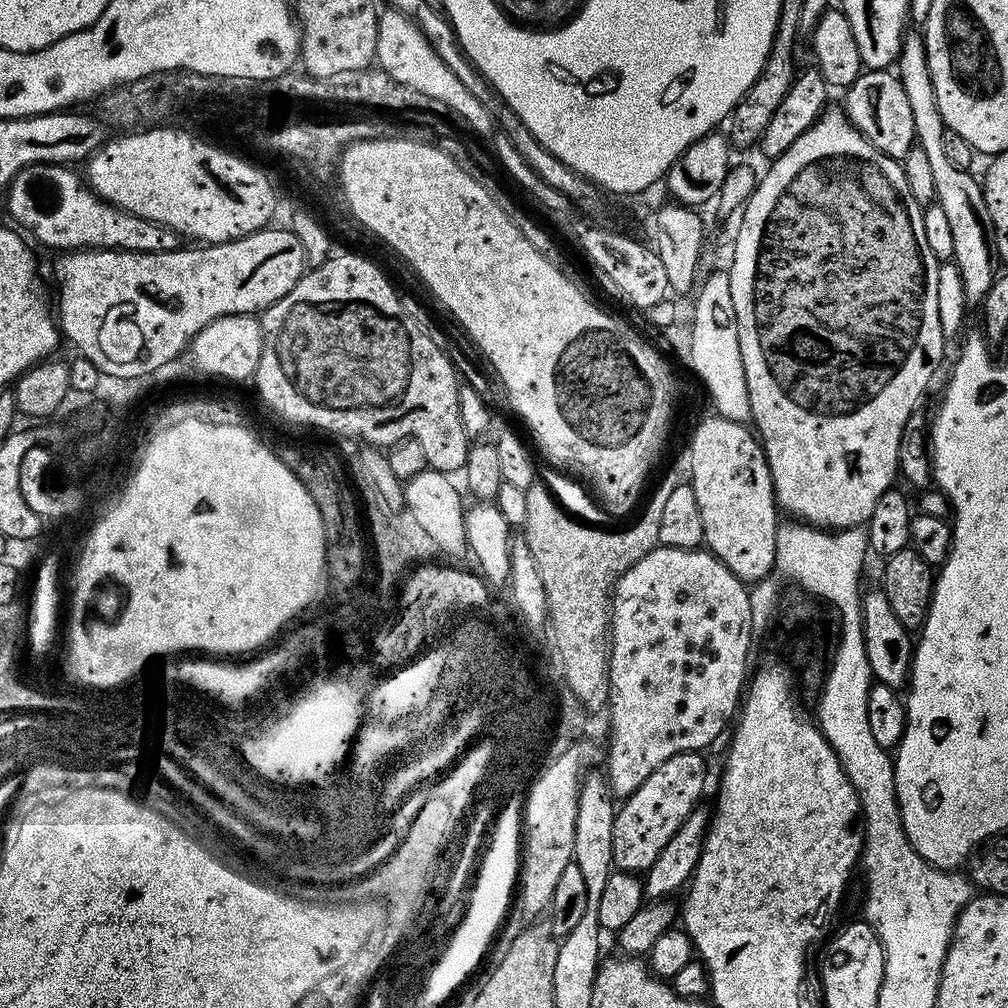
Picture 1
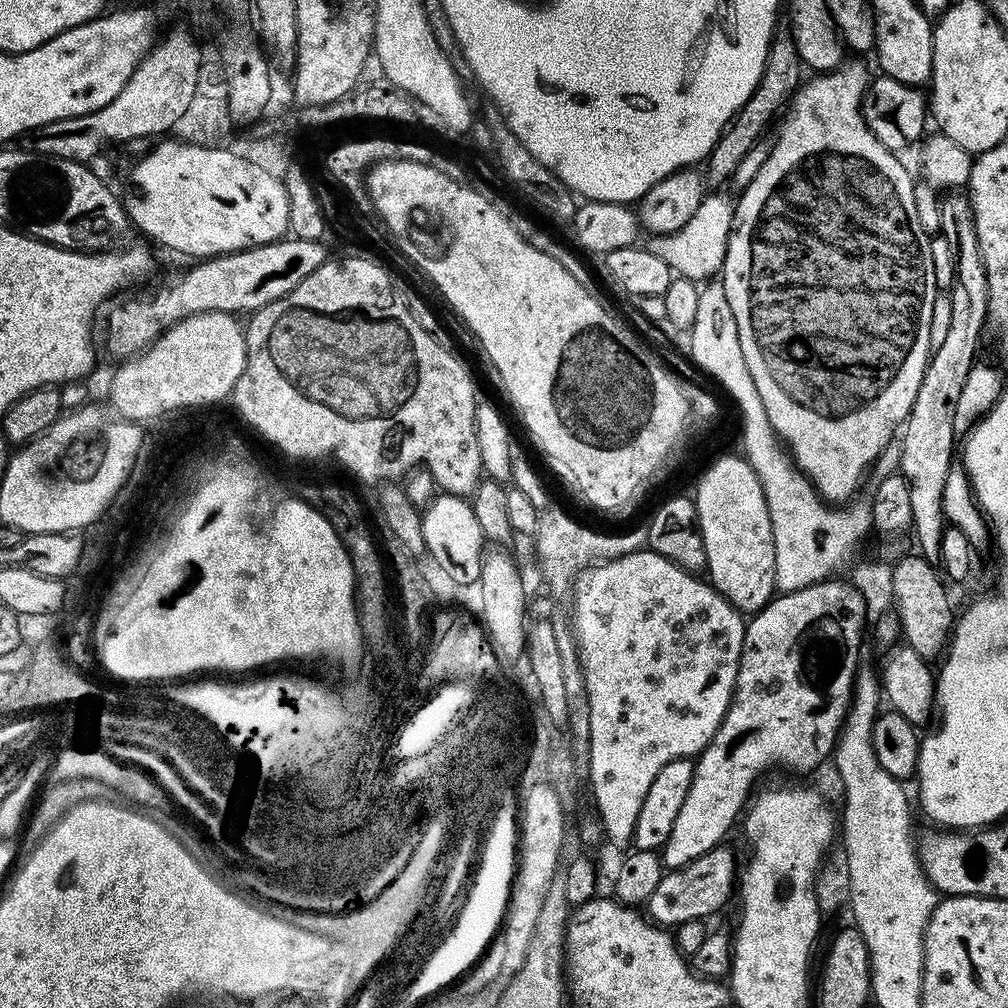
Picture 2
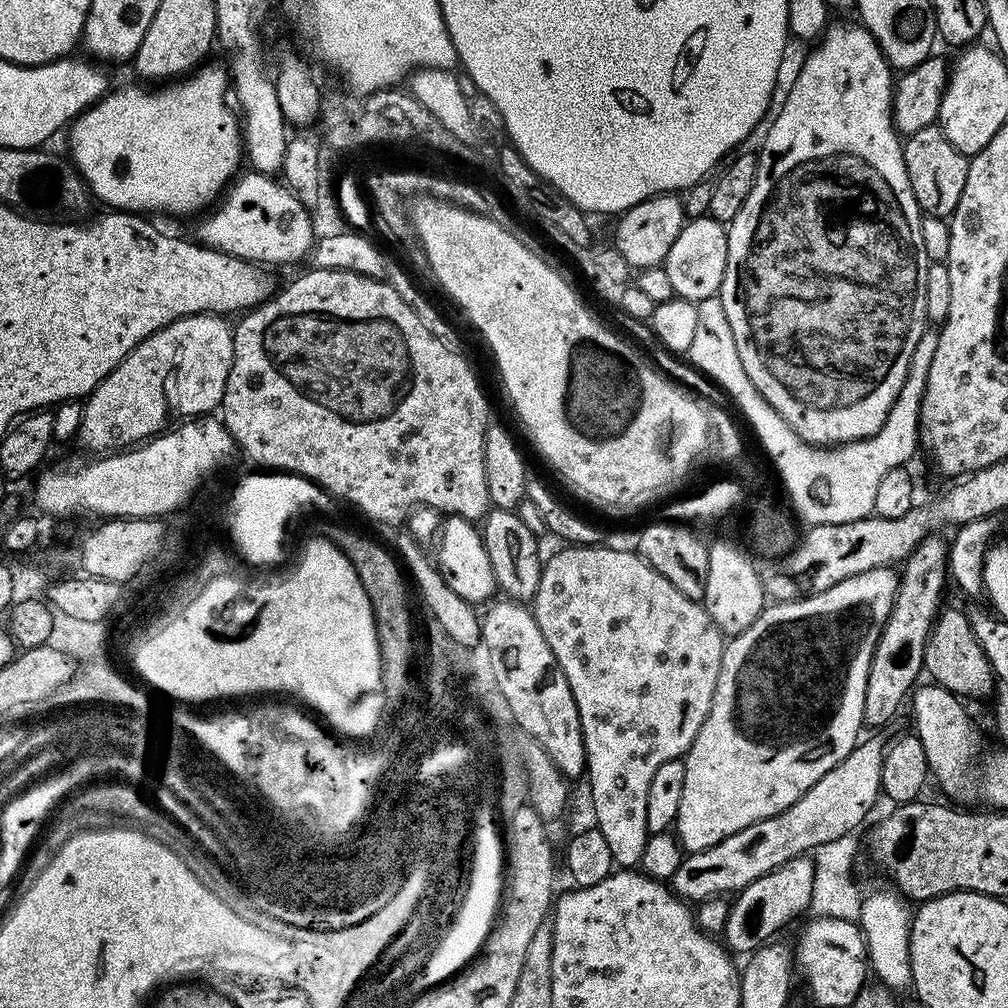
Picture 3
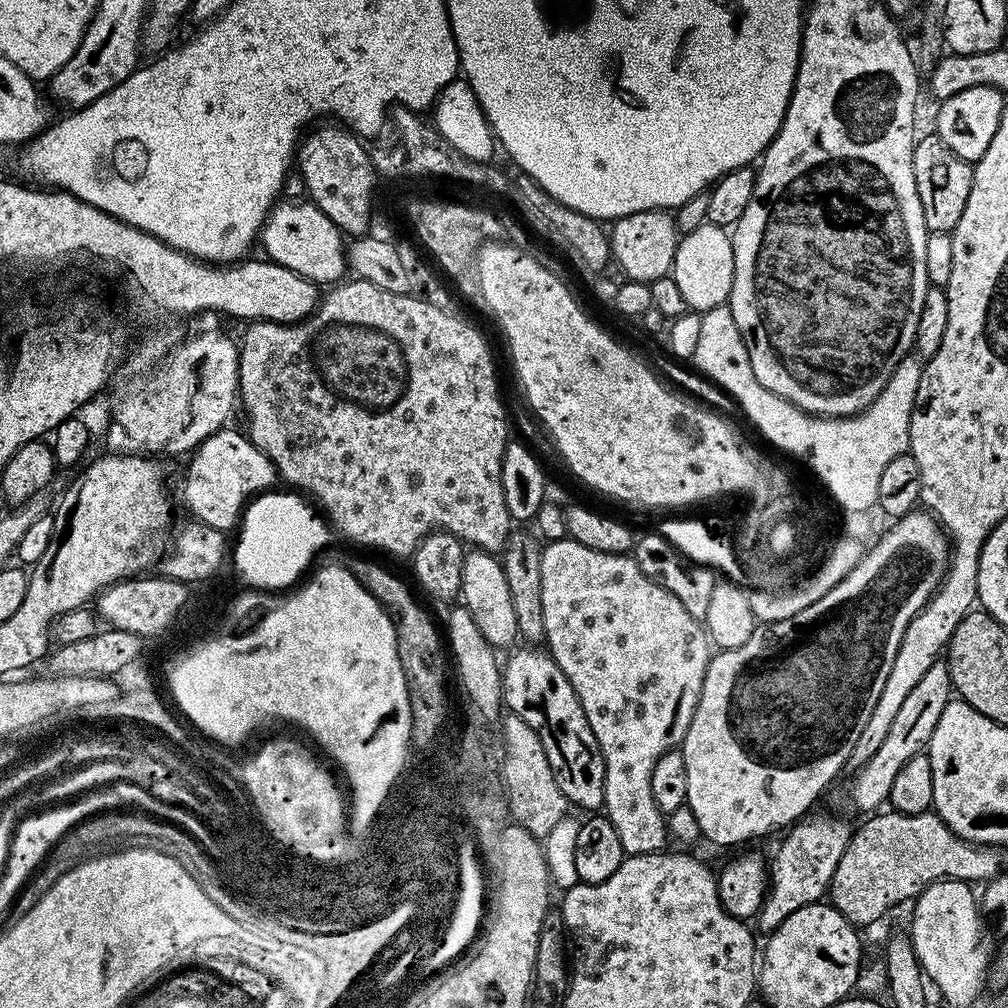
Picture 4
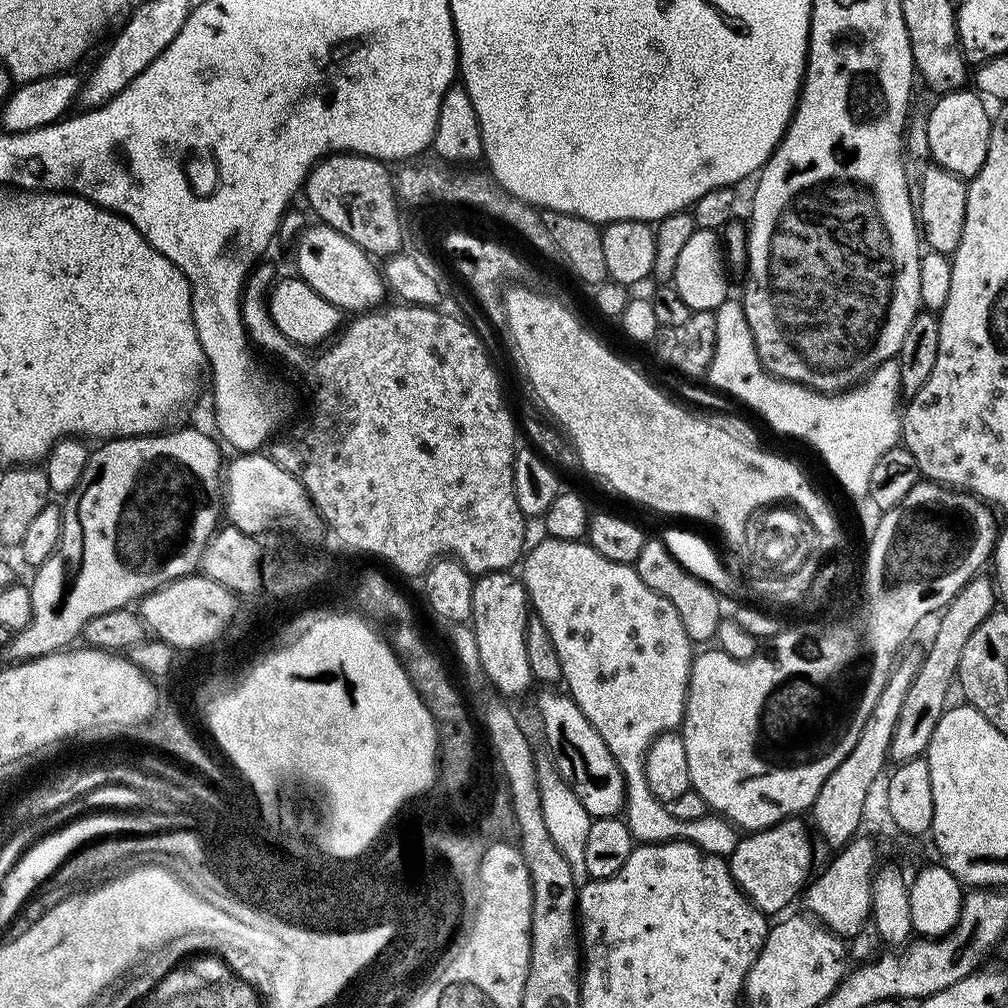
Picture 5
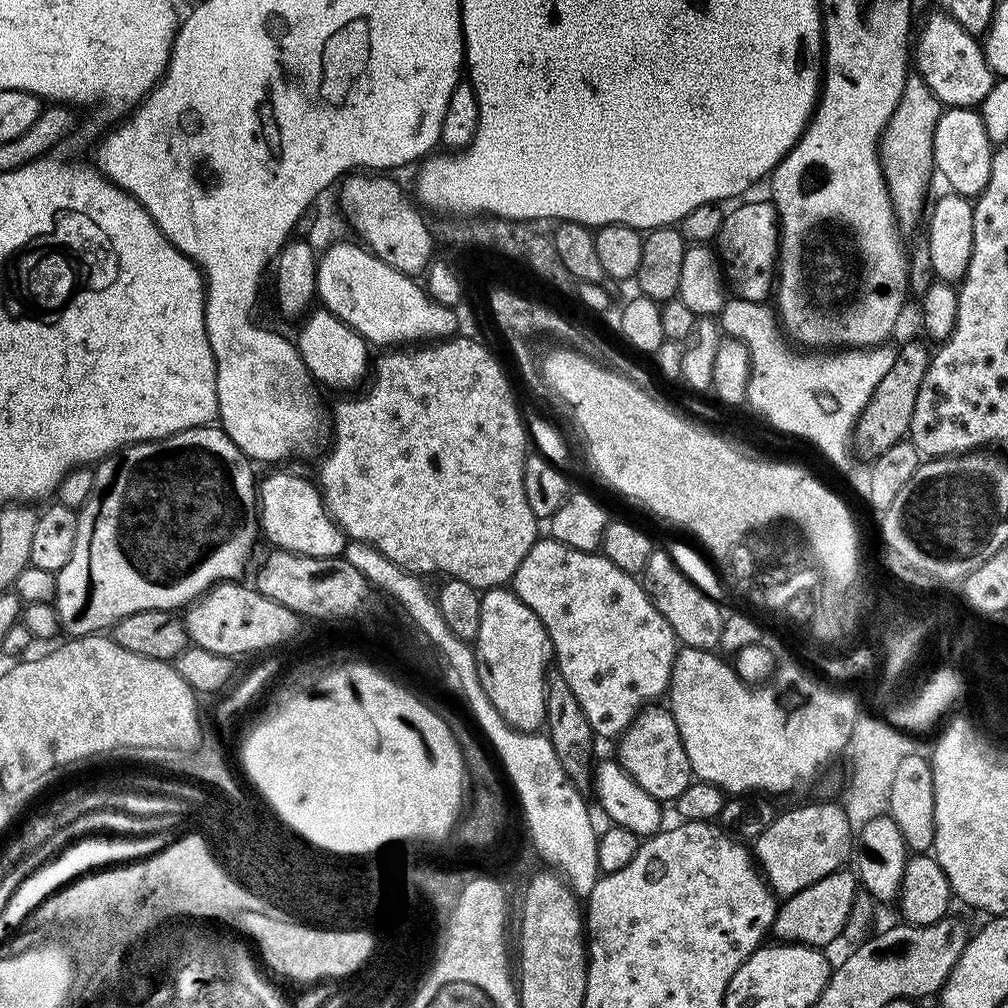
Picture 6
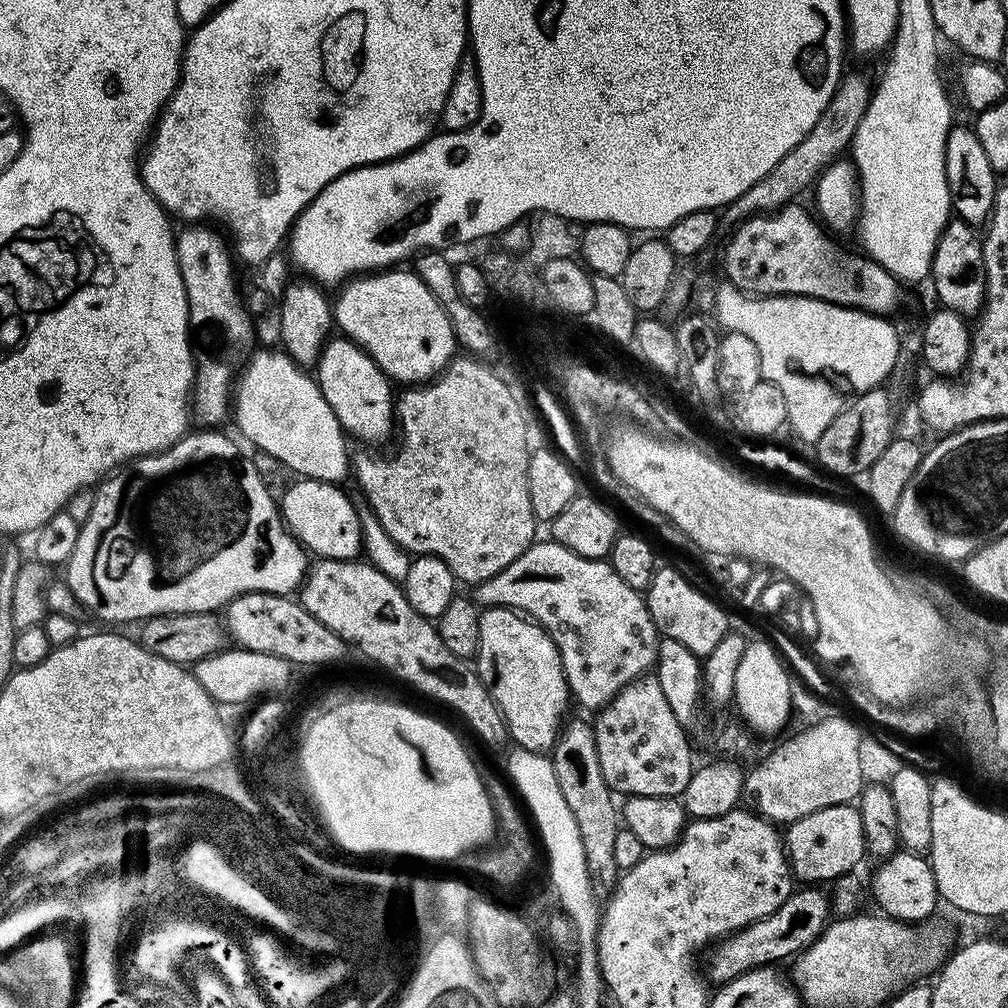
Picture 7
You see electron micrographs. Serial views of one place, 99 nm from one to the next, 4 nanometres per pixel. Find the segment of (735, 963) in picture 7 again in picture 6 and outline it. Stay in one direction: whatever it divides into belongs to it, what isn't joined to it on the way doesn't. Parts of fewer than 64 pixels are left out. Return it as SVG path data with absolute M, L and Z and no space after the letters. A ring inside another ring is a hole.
M841 870L826 874L826 878L818 878L814 886L798 890L798 894L787 897L777 907L771 935L786 944L805 944L821 950L827 949L827 944L835 945L838 934L842 934L842 926L846 926L846 918L850 918L850 906L854 906L857 887L856 874L852 870Z

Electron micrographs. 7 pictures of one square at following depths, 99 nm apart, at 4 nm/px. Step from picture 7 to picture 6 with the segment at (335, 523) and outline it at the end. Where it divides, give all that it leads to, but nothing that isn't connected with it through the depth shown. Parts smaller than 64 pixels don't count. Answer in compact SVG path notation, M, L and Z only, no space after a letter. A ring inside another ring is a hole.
M272 472L261 479L258 484L258 528L272 546L282 551L314 558L339 557L343 553L346 537L328 512L324 509L324 499L320 496L319 487L292 472Z

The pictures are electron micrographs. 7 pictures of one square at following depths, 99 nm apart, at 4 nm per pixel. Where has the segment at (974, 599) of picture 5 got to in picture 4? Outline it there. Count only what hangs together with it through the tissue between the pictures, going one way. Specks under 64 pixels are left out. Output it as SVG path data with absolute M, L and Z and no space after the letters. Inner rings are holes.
M938 662L930 666L926 674L922 674L918 686L910 690L906 702L902 702L902 707L898 709L898 715L890 726L890 734L886 734L878 754L874 754L874 758L870 758L870 762L866 762L864 767L859 769L857 776L860 777L852 784L852 804L858 811L872 814L888 804L890 786L894 786L894 778L898 778L898 770L902 770L902 766L906 766L910 758L921 755L927 749L930 738L934 734L934 726L938 726L938 718L953 696L954 689L947 663Z

